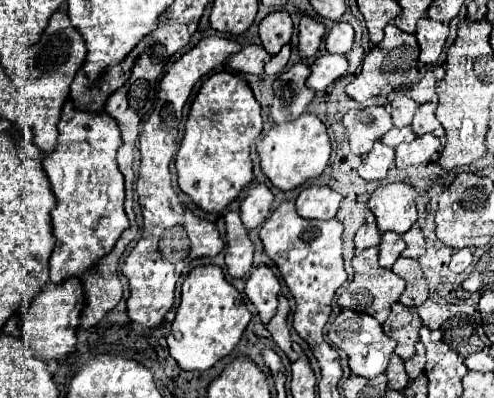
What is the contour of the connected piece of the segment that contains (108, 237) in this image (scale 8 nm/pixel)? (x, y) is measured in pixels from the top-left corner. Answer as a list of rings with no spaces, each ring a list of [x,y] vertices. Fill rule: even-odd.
[[[68,101],[62,109],[62,119],[58,123],[58,145],[56,151],[44,157],[44,171],[50,179],[52,191],[58,205],[52,211],[52,231],[56,237],[56,247],[50,257],[50,281],[60,285],[66,279],[82,277],[84,271],[94,267],[104,255],[114,249],[114,243],[130,227],[130,221],[124,213],[124,177],[116,165],[116,151],[122,143],[118,125],[106,113],[90,113],[74,109]]]

